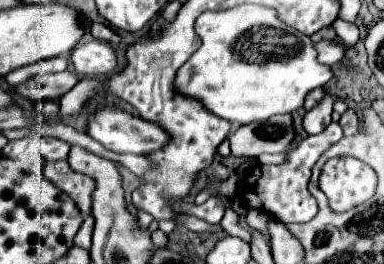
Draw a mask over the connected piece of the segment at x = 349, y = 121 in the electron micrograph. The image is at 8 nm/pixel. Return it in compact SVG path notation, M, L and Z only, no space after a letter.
M346 110L342 116L340 116L340 126L344 130L344 134L356 134L358 130L358 116L354 110Z

